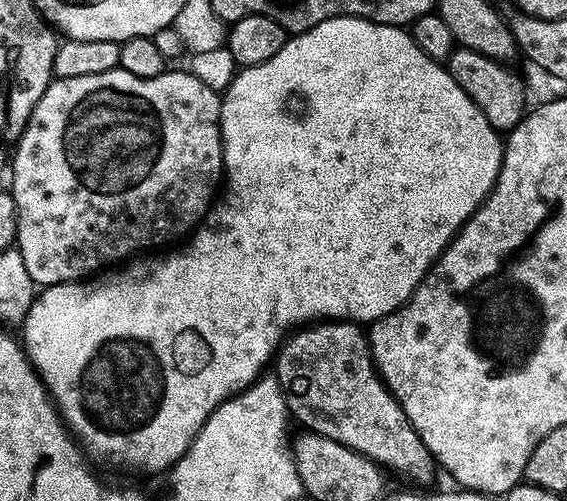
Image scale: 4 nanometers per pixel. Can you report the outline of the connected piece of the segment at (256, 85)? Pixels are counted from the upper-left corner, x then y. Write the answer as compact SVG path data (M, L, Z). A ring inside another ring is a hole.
M329 17L307 33L293 34L284 47L272 55L272 59L239 68L220 100L224 170L222 202L220 197L200 227L193 230L190 245L183 244L178 247L183 249L163 252L166 253L163 257L146 255L141 259L127 260L121 267L103 272L102 281L83 279L63 285L47 285L35 296L20 329L26 355L46 385L62 416L62 424L70 430L74 440L91 458L99 457L110 465L119 465L134 473L165 474L182 458L184 451L188 451L192 439L196 439L200 427L204 427L208 415L216 411L218 404L258 380L269 366L266 364L275 360L283 341L295 327L325 320L373 323L405 305L454 234L492 192L502 166L503 134L484 119L484 111L468 99L464 87L452 79L449 68L424 55L405 28L381 25L363 17Z

